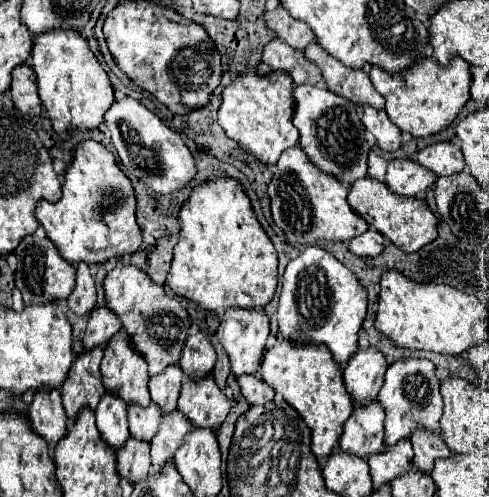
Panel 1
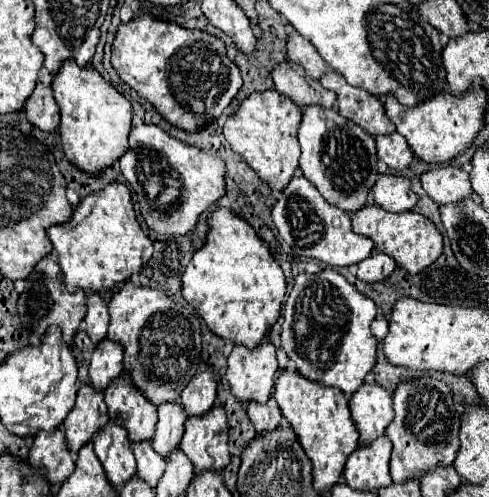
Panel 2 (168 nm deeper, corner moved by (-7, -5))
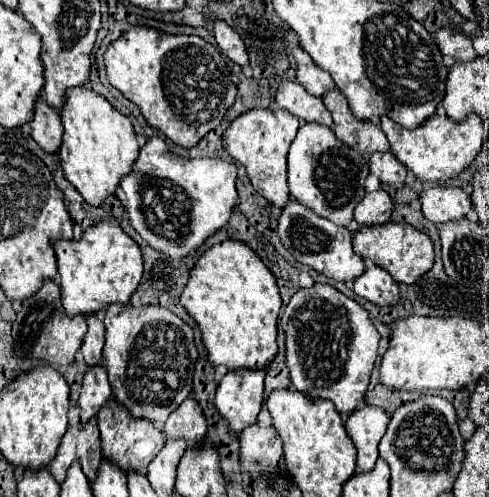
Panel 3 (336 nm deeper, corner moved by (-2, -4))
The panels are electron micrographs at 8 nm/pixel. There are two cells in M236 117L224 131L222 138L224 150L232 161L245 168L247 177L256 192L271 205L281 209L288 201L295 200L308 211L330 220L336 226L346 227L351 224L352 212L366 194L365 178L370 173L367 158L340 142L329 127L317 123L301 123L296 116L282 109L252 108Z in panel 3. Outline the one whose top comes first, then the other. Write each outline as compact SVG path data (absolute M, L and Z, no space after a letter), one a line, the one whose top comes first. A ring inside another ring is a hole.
M275 107L252 108L236 117L224 131L224 150L232 161L245 168L253 189L271 205L283 209L291 200L287 185L288 153L301 125L300 120Z
M301 123L288 153L287 185L291 200L336 226L349 226L353 210L366 194L365 178L369 173L367 158L340 142L332 129L317 123Z

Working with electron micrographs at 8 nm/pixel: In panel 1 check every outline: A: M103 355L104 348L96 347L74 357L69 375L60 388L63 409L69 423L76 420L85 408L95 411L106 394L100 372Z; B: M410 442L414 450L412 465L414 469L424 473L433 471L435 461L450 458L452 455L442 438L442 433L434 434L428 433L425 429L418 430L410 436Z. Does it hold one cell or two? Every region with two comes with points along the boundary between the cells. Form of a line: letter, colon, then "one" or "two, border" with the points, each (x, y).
A: one
B: one

